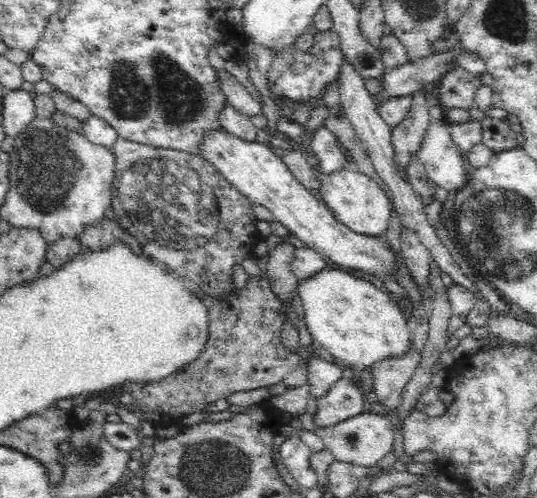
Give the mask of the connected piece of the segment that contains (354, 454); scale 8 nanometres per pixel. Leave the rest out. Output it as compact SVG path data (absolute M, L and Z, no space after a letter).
M304 409L299 414L299 420L302 423L302 428L314 432L322 439L325 450L332 454L334 461L338 460L339 462L362 467L374 467L378 461L382 460L388 453L391 453L395 439L390 417L375 413L364 412L340 421L334 426L318 428L313 422L310 422L308 410Z

